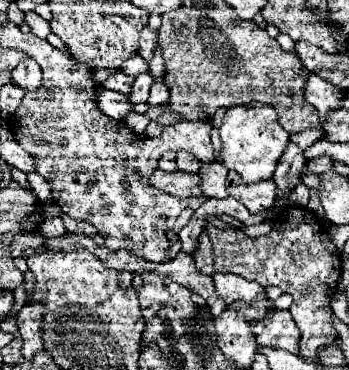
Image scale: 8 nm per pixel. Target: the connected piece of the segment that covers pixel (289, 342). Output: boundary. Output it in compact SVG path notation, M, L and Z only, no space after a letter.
M281 310L273 316L267 316L259 320L253 326L253 332L257 336L259 346L271 346L275 350L287 350L291 354L299 354L299 328L295 326L291 314L287 310Z

